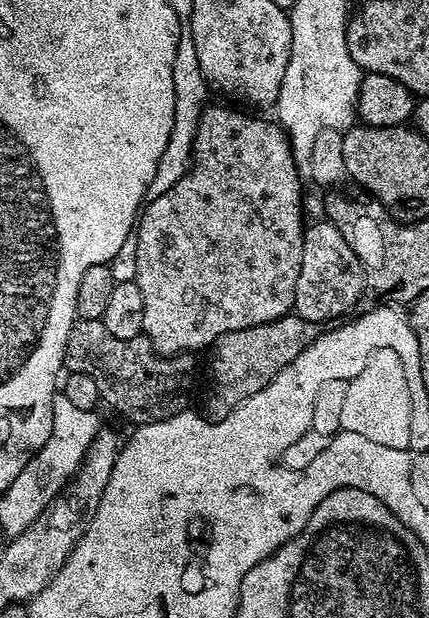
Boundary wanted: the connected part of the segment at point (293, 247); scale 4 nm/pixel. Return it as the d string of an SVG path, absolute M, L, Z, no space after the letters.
M208 105L199 116L195 126L195 139L191 145L191 164L185 176L177 184L168 185L164 194L142 207L137 219L137 229L133 234L135 251L135 273L133 281L141 288L141 301L145 303L143 316L143 334L153 344L153 348L164 356L174 356L188 352L206 351L225 332L237 332L241 328L253 328L257 324L269 324L273 320L292 313L297 292L297 276L301 272L301 252L303 251L303 194L299 191L300 173L291 155L291 145L287 142L287 131L278 121L266 122L263 118L254 118L251 114L242 114L239 110L230 110L227 106Z

